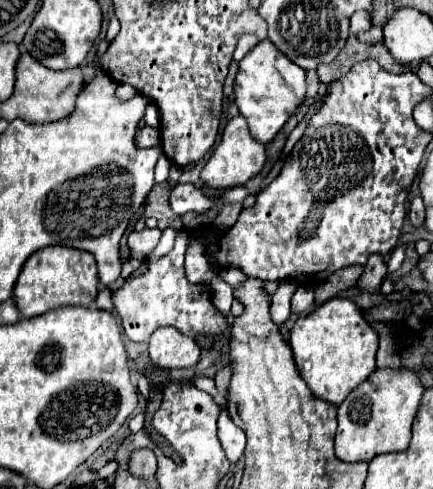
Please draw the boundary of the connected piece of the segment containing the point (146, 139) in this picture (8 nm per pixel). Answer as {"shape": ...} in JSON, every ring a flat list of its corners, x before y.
{"shape":[[149,125,139,127,137,133,135,133,135,145,137,147,159,147,161,145,159,129,157,127,149,127]]}

